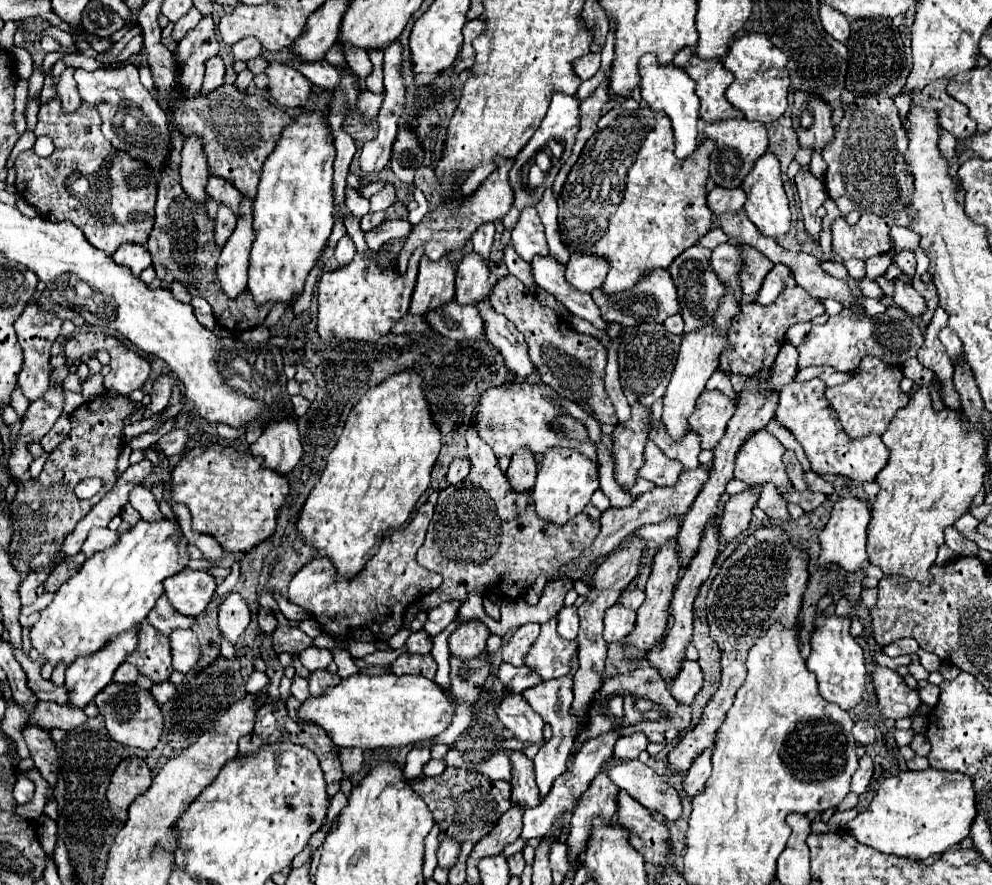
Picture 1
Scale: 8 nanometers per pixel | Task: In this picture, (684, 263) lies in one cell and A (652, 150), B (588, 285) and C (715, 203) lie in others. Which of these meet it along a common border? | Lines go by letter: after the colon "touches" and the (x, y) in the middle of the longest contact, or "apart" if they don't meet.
A: touches (681, 253)
B: apart
C: apart

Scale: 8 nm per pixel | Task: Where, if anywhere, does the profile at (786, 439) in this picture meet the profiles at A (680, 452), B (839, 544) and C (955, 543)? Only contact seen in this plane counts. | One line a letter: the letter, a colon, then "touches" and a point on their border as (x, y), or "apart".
A: apart
B: apart
C: apart

